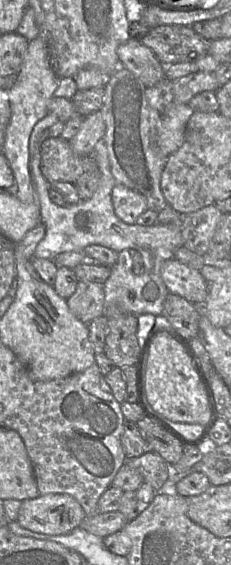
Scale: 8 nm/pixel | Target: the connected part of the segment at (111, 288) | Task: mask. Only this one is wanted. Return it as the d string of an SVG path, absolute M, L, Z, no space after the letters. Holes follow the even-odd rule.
M48 129L36 143L36 151L32 159L32 182L39 199L40 222L45 226L45 236L35 249L34 257L53 259L64 252L82 252L89 245L101 245L118 253L116 264L111 267L109 278L103 284L103 315L116 318L124 314L162 315L164 300L170 293L161 277L161 266L166 260L174 259L174 252L183 246L180 225L140 226L128 225L120 220L113 208L112 189L117 184L111 172L108 150L104 138L95 145L92 156L101 172L99 186L89 200L80 200L77 204L60 207L49 197L49 183L43 176L41 163L41 145L49 138ZM134 252L142 257L141 268L134 266Z

